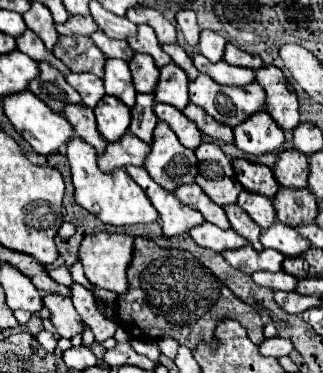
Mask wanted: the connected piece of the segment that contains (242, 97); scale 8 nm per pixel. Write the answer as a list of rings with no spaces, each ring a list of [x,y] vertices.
[[[205,74],[189,84],[189,98],[217,122],[235,128],[253,112],[265,112],[265,90],[255,82],[243,88],[221,86]]]

